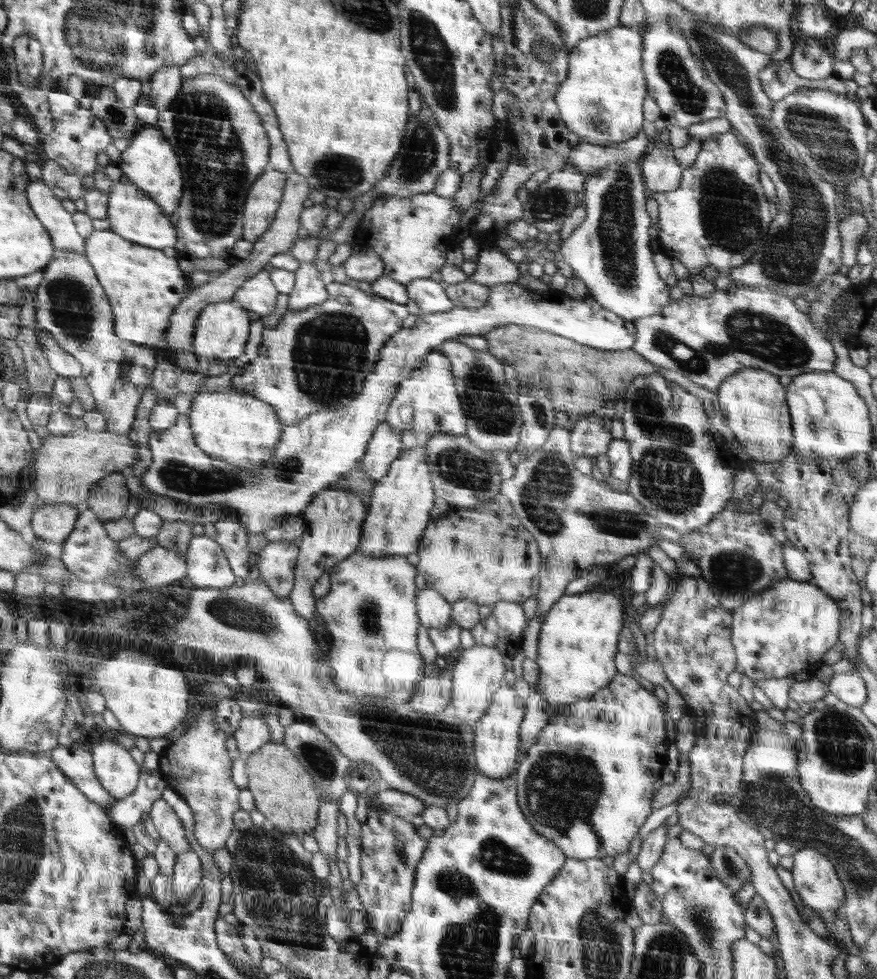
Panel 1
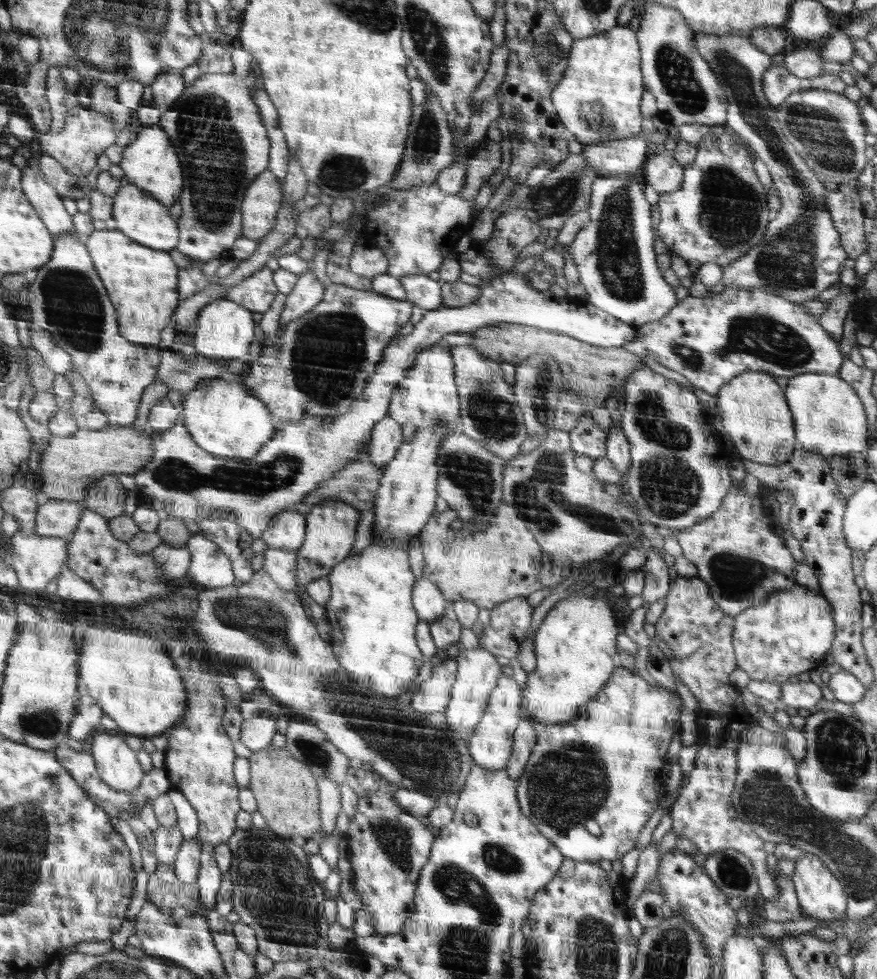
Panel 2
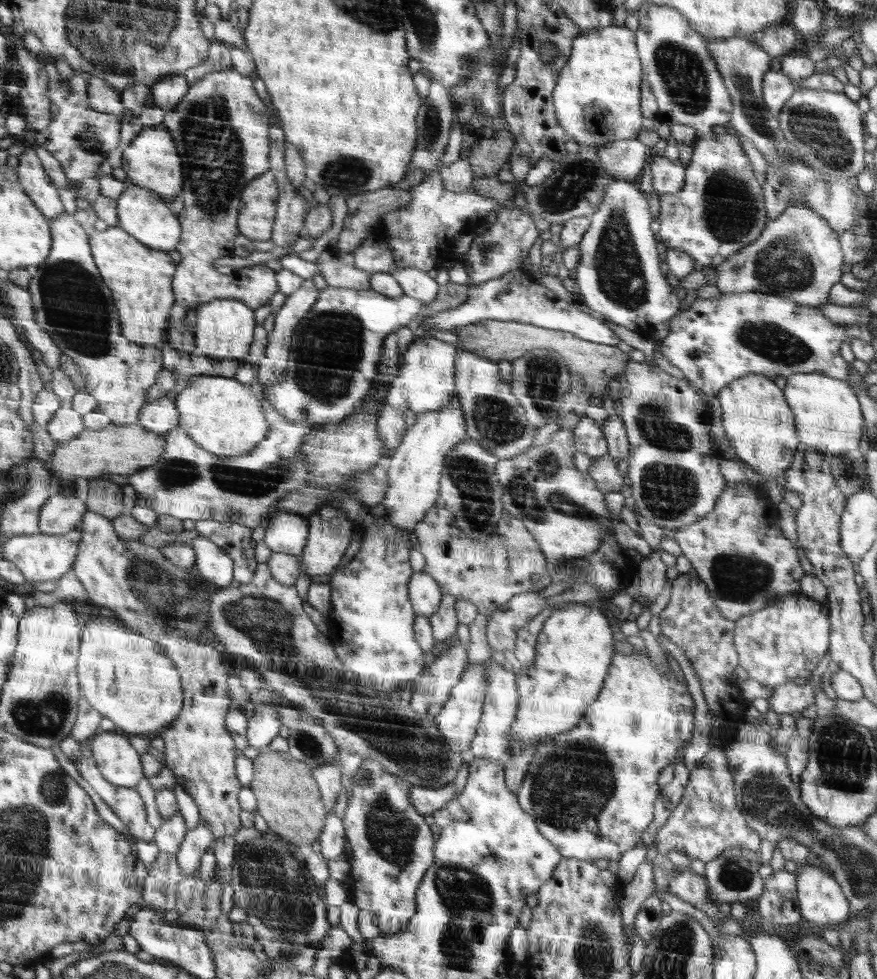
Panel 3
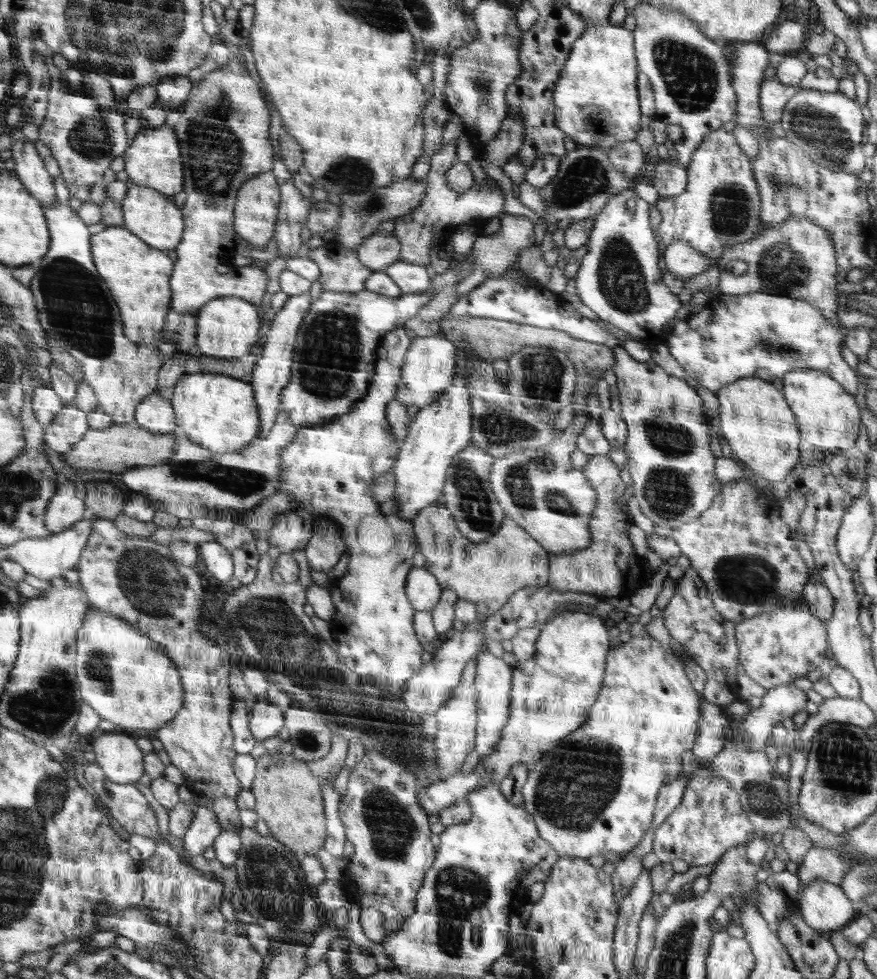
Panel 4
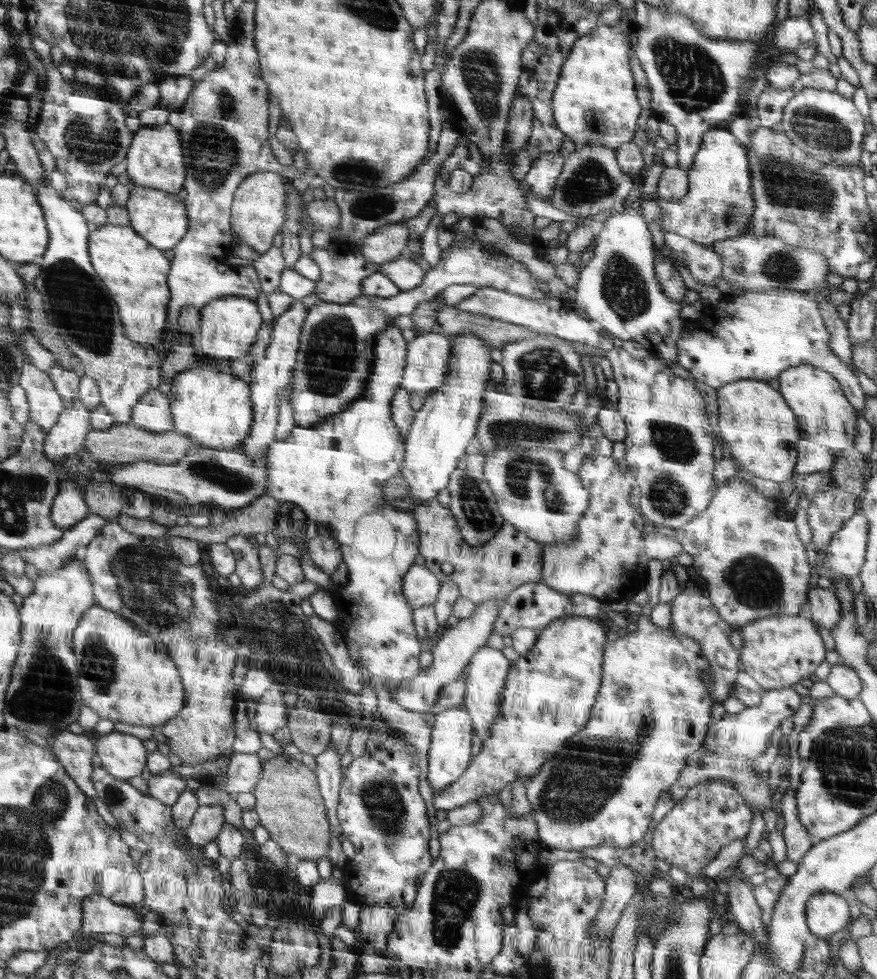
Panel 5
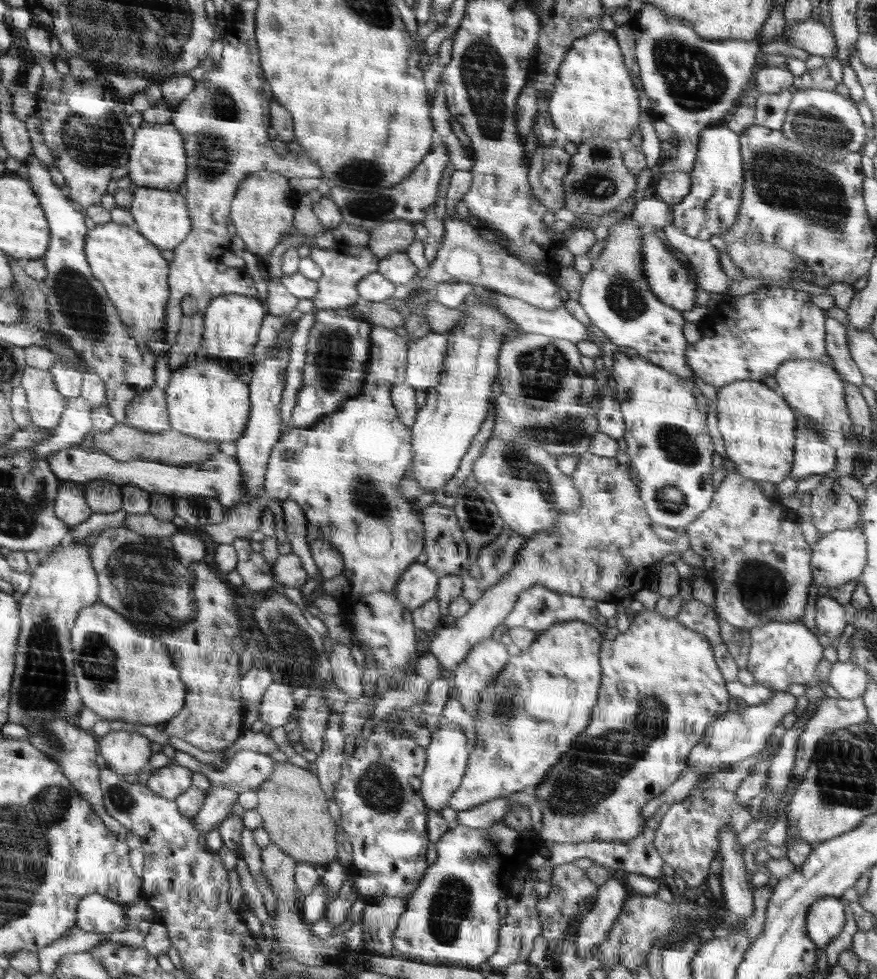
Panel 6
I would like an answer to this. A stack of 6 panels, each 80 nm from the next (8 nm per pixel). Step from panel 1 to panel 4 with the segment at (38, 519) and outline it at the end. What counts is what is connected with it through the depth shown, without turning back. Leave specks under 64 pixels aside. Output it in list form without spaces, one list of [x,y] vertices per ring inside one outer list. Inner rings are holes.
[[[64,482],[58,486],[56,494],[46,507],[44,526],[51,534],[64,532],[83,521],[88,514],[85,500],[76,496],[75,484]]]

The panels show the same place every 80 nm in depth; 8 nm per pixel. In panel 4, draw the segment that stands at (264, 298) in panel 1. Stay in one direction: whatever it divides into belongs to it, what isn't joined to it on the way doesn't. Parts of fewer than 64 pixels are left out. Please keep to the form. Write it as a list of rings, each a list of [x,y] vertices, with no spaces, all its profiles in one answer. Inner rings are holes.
[[[232,57],[227,66],[203,76],[198,83],[193,84],[188,98],[176,111],[167,113],[166,124],[178,130],[178,142],[182,142],[182,156],[186,158],[186,202],[184,211],[185,232],[177,246],[178,257],[176,268],[173,269],[171,284],[174,286],[173,309],[178,313],[196,315],[199,309],[217,298],[238,297],[248,302],[260,305],[266,296],[266,286],[269,278],[263,267],[253,264],[242,267],[231,267],[229,272],[222,274],[222,264],[228,262],[238,250],[238,231],[236,227],[236,208],[238,193],[246,181],[259,174],[271,171],[275,162],[274,154],[268,142],[268,126],[270,116],[260,94],[258,82],[248,76],[246,66],[238,64]]]

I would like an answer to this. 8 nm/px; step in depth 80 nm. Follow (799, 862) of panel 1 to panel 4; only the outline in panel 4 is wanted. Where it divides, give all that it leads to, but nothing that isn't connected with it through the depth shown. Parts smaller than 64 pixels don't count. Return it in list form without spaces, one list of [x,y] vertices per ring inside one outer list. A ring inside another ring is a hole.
[[[817,878],[800,889],[799,909],[804,922],[825,935],[841,930],[858,915],[840,886]]]

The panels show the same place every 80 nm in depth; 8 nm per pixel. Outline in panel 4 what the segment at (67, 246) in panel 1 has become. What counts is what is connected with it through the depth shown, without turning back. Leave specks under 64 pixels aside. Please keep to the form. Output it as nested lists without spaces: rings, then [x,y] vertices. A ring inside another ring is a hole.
[[[20,128],[8,129],[12,139],[12,158],[15,162],[15,173],[21,179],[31,195],[45,208],[56,199],[53,176],[46,170],[35,150],[35,145],[28,142]]]

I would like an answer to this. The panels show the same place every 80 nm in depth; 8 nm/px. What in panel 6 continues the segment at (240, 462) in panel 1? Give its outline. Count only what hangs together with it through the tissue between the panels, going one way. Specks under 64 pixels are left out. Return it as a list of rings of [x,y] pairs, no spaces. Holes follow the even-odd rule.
[[[201,359],[196,364],[175,370],[165,388],[165,401],[172,429],[209,443],[238,441],[242,438],[251,417],[250,382],[246,382],[231,362],[221,359]]]

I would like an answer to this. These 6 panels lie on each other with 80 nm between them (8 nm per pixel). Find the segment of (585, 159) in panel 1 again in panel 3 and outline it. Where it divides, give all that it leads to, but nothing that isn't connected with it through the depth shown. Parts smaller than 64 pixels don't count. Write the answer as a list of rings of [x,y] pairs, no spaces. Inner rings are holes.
[[[633,139],[615,141],[608,145],[603,145],[597,148],[596,154],[598,154],[600,161],[603,162],[608,174],[614,175],[616,179],[633,180],[640,170],[643,170],[644,162],[649,161],[652,151],[638,139]]]

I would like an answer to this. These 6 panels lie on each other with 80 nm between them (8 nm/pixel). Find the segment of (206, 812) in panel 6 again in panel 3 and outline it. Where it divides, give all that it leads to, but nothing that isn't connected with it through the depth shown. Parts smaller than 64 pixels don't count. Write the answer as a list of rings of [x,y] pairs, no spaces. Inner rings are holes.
[[[204,818],[191,824],[175,855],[181,866],[182,874],[186,877],[197,874],[202,856],[214,842],[215,836]]]

